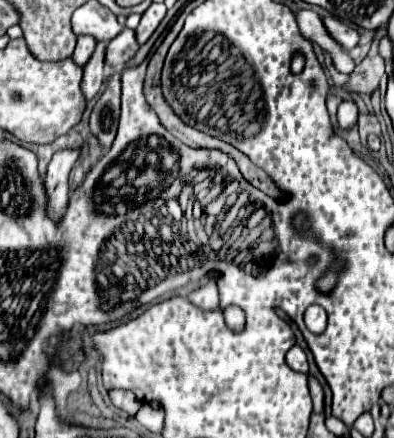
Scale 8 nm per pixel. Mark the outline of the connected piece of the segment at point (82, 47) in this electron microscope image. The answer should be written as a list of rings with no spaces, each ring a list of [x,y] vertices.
[[[78,37],[78,43],[76,43],[74,55],[72,55],[74,63],[78,63],[80,67],[84,67],[86,61],[90,59],[92,51],[94,51],[94,45],[96,45],[96,41],[92,37]]]

